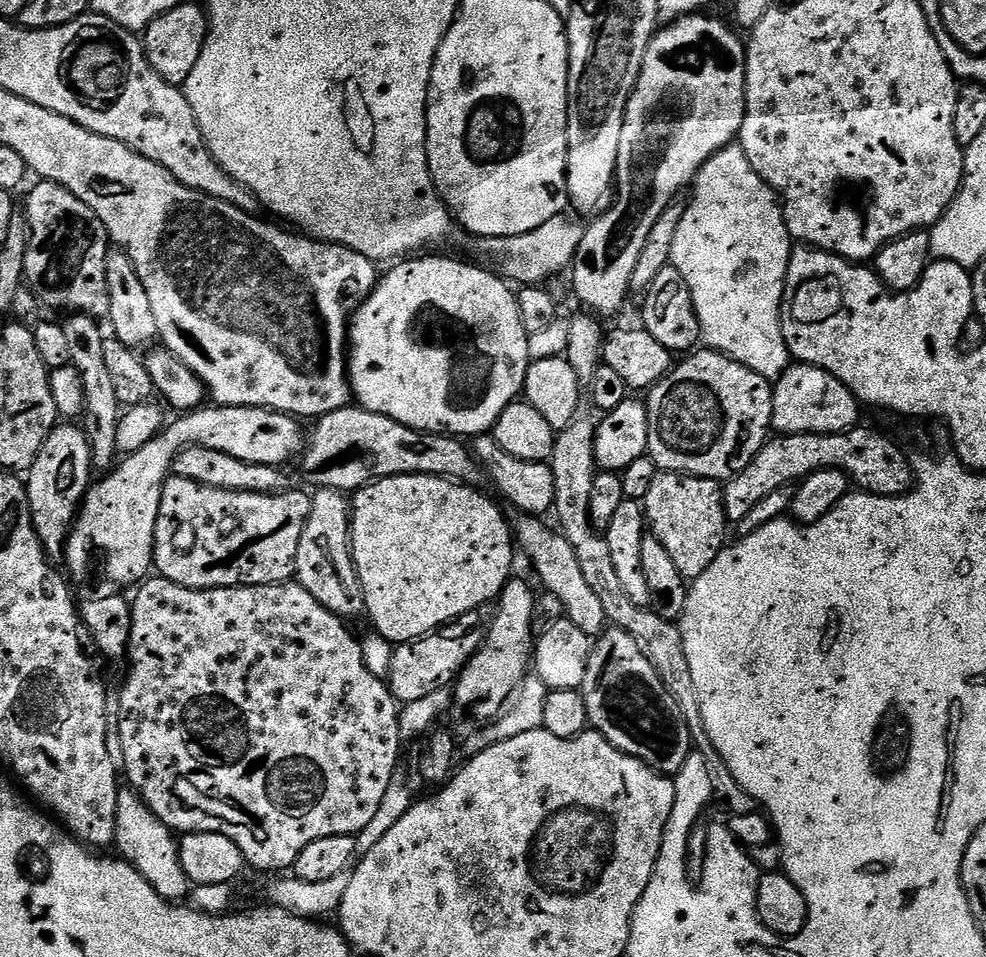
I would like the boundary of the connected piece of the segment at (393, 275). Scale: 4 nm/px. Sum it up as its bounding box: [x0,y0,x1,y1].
[348,254,530,438]

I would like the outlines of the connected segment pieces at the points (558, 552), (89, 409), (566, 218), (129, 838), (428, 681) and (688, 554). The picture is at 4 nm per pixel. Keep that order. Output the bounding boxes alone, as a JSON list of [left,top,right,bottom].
[[514,514,609,638],[63,314,122,474],[484,214,585,286],[115,790,190,902],[386,607,493,705],[642,470,730,582]]

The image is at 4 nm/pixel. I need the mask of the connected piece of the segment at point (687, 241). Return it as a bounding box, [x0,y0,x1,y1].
[671,142,794,382]

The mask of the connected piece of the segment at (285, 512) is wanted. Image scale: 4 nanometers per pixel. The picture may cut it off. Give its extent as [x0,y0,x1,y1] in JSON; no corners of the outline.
[152,474,312,588]

